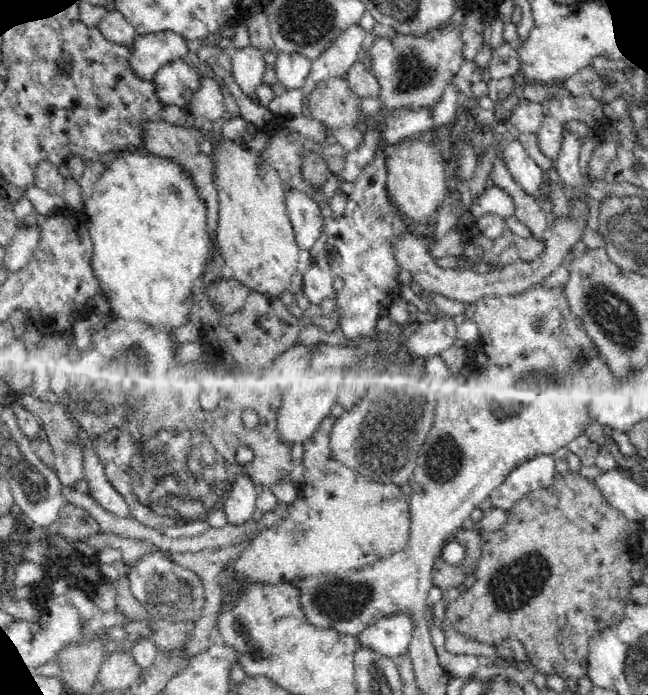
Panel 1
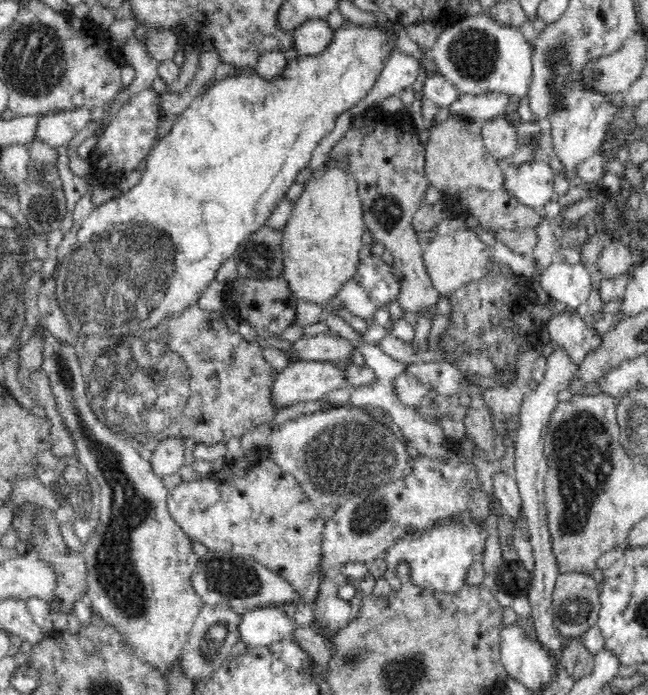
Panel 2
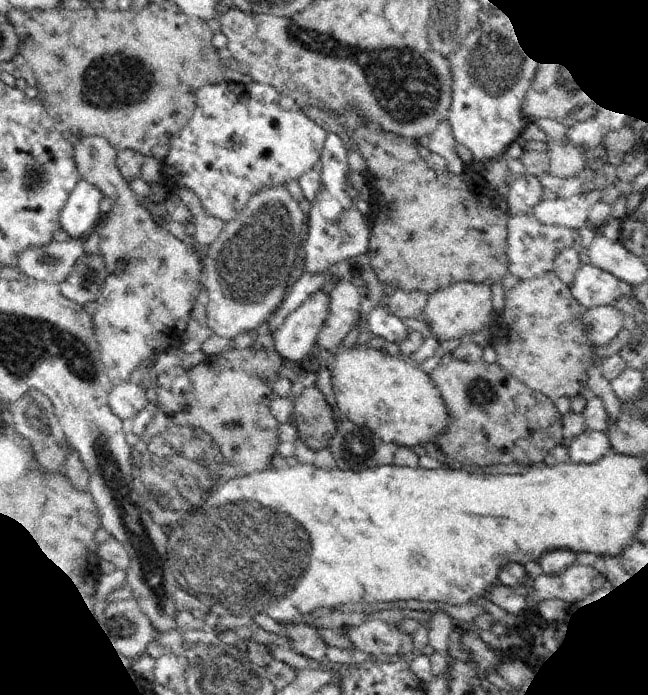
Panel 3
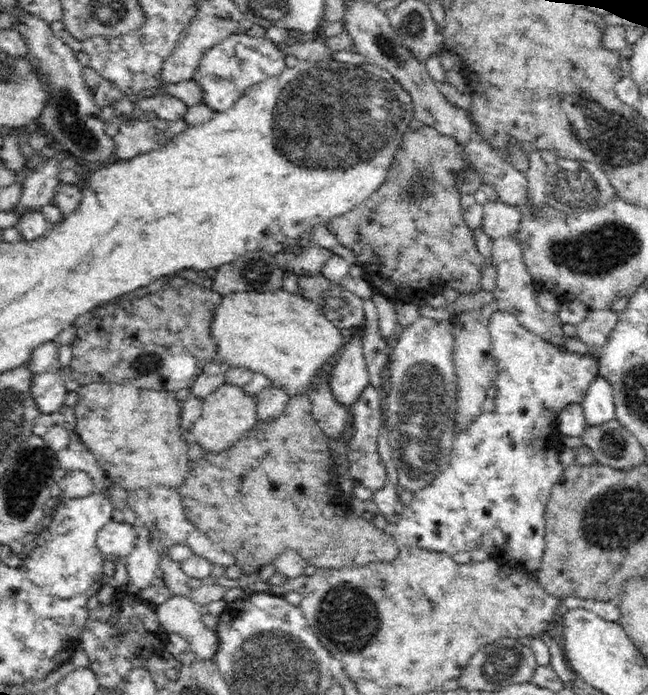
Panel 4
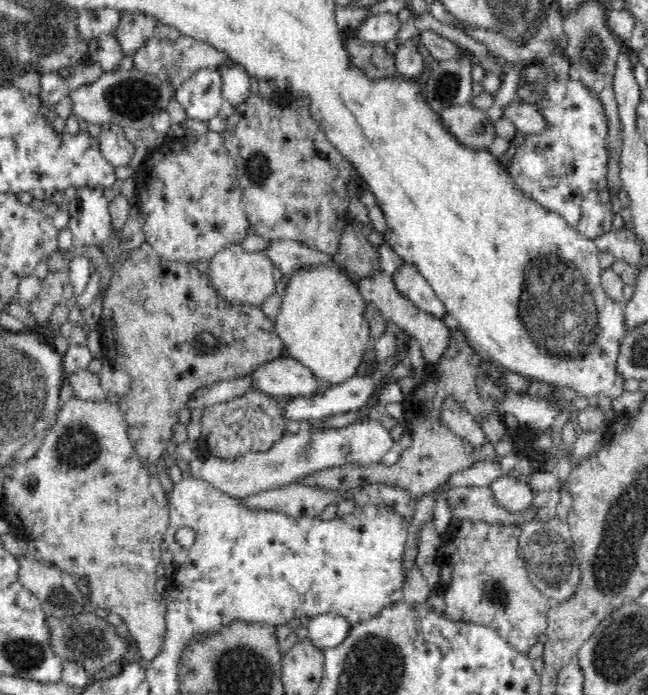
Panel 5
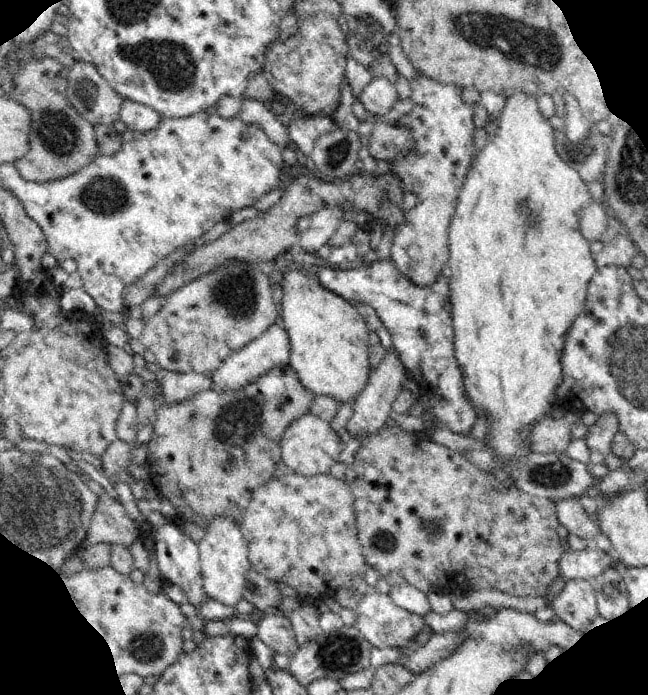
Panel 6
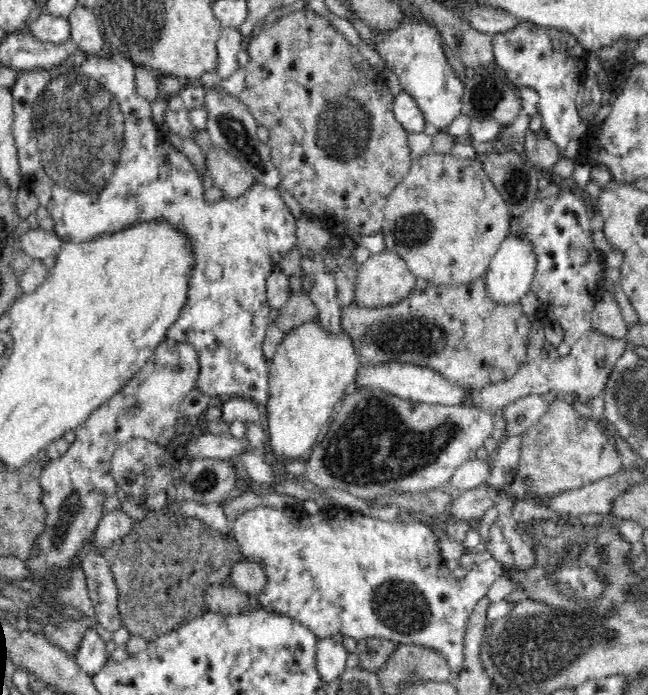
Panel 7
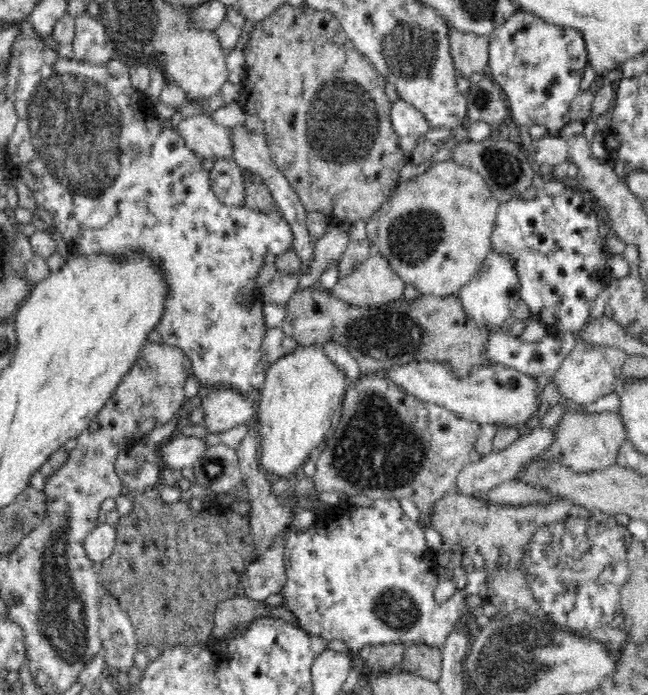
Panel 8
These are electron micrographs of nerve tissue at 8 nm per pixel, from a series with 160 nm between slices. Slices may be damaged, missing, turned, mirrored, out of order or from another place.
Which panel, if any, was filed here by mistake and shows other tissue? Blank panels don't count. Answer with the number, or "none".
none

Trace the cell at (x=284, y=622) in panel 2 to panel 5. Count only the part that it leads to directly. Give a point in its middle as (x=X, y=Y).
(x=327, y=632)

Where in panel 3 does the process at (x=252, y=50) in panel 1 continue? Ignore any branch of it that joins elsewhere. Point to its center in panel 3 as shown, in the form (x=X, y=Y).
(x=588, y=447)

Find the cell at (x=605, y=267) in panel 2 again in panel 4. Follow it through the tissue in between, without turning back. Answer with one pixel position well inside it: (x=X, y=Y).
(x=179, y=613)

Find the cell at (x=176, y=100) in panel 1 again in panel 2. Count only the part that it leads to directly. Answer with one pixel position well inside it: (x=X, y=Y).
(x=315, y=37)

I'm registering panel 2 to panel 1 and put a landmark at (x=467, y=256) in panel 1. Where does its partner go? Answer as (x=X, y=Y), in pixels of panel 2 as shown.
(x=489, y=339)

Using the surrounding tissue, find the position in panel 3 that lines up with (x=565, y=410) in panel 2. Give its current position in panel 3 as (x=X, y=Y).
(x=425, y=119)

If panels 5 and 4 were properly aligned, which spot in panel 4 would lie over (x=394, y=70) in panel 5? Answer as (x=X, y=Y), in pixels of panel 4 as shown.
(x=77, y=202)

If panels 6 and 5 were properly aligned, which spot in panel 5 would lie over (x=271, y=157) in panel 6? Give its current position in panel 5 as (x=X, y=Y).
(x=399, y=530)

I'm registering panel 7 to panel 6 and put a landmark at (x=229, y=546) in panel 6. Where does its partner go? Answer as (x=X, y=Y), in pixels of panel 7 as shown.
(x=519, y=248)

